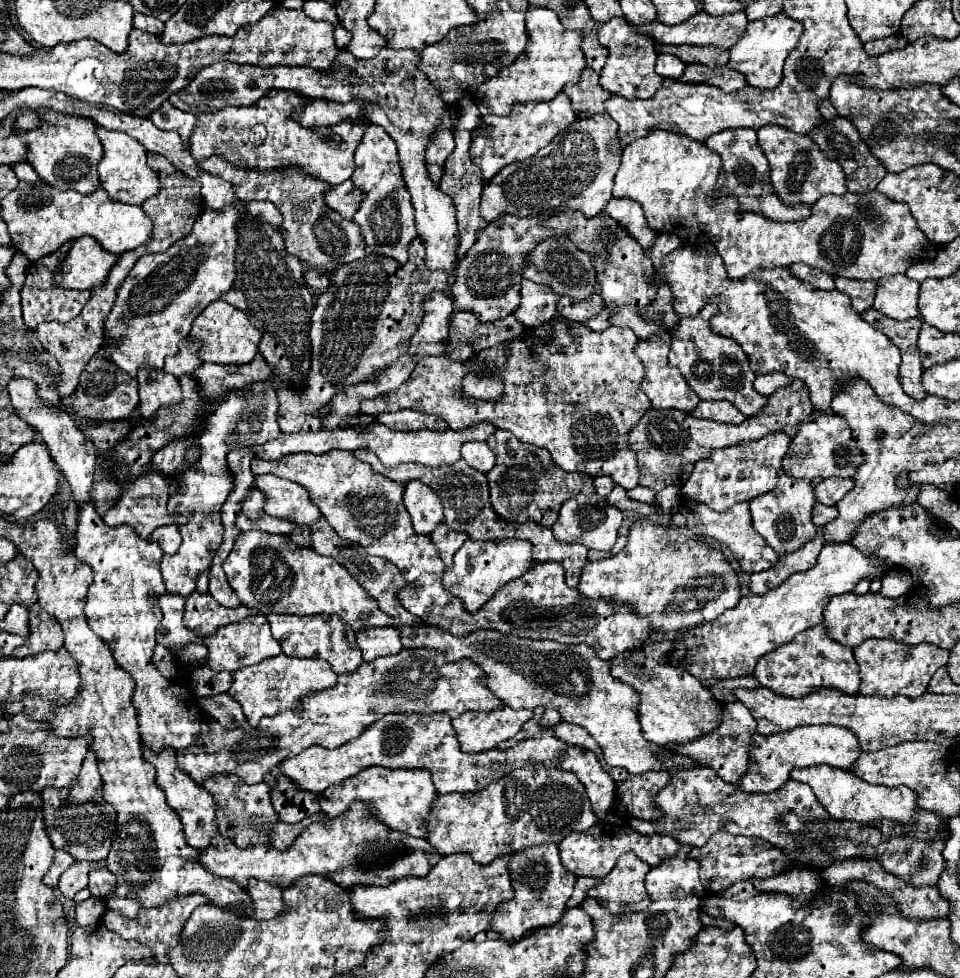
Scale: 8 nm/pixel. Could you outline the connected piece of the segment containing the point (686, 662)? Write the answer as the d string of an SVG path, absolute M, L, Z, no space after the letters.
M826 543L812 569L790 575L780 587L768 591L766 595L742 595L740 603L734 609L724 611L718 619L714 619L714 623L706 623L678 637L670 655L670 665L686 669L700 681L712 677L726 679L750 675L764 653L774 651L776 647L792 641L798 633L820 625L824 621L824 607L832 595L848 593L862 579L874 581L894 569L898 567L874 555L862 555L862 551L852 543Z

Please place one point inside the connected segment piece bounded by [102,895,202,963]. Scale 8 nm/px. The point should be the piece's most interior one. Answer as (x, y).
(159, 928)

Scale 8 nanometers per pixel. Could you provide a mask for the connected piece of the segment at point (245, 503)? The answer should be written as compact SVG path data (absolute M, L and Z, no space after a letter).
M252 485L246 491L246 497L242 499L240 513L244 513L248 519L260 519L264 515L264 505L266 505L266 495L256 485Z

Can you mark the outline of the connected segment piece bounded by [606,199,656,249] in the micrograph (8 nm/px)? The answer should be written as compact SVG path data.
M612 199L606 205L606 211L612 219L618 219L622 225L628 227L628 231L636 237L636 241L640 243L642 249L650 249L654 245L656 233L646 223L646 217L638 203L634 203L632 199L630 201L628 199Z

